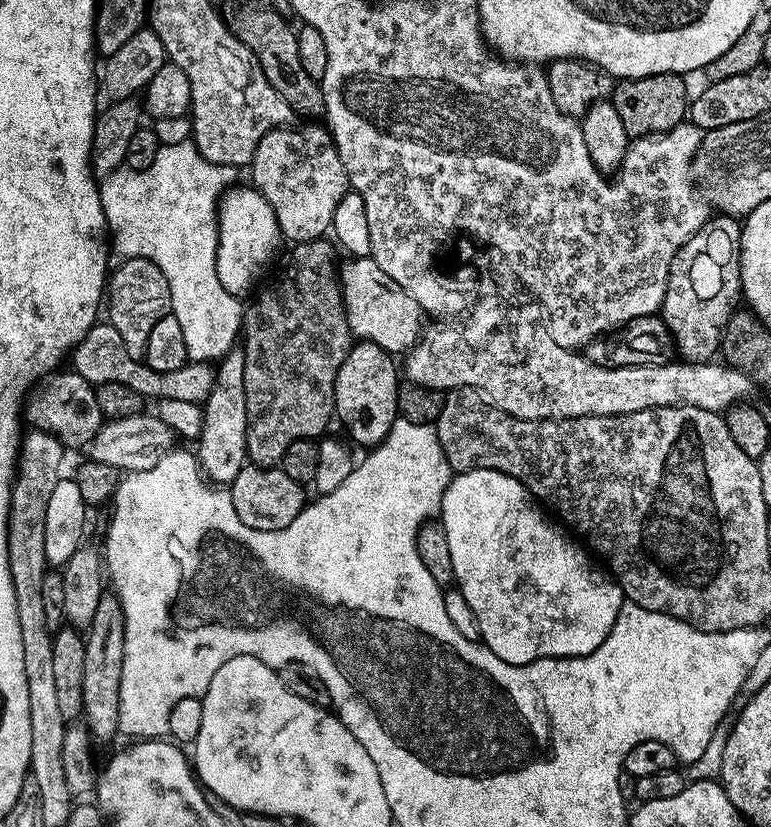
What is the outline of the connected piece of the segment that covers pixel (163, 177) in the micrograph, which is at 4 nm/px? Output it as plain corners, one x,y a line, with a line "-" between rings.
191,139
178,142
178,146
161,144
154,154
154,166
146,170
134,170
127,166
115,168
103,177
99,185
102,210
108,223
110,248
121,261
148,259
157,264
165,274
172,299
171,313
182,326
182,338
186,338
188,359
192,362
216,362
231,352
242,332
245,305
237,297
222,290
216,269
218,250
218,222
216,221
220,198
237,183
237,165
206,162

